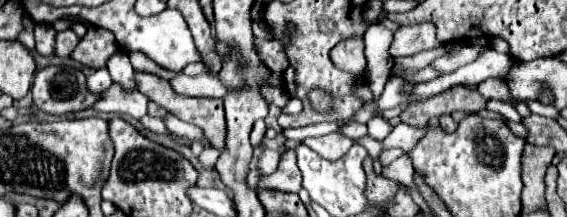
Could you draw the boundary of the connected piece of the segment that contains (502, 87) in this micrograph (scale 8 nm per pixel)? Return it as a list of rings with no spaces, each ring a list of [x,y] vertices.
[[[486,79],[486,81],[482,81],[478,85],[478,91],[488,101],[490,99],[496,99],[496,101],[504,101],[504,103],[510,103],[512,105],[512,95],[510,95],[508,83],[504,79]]]

